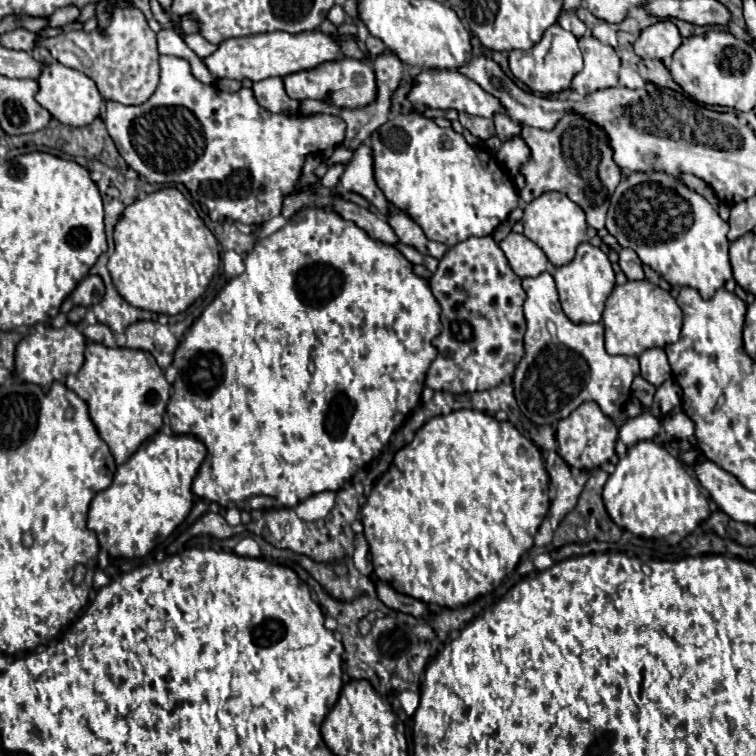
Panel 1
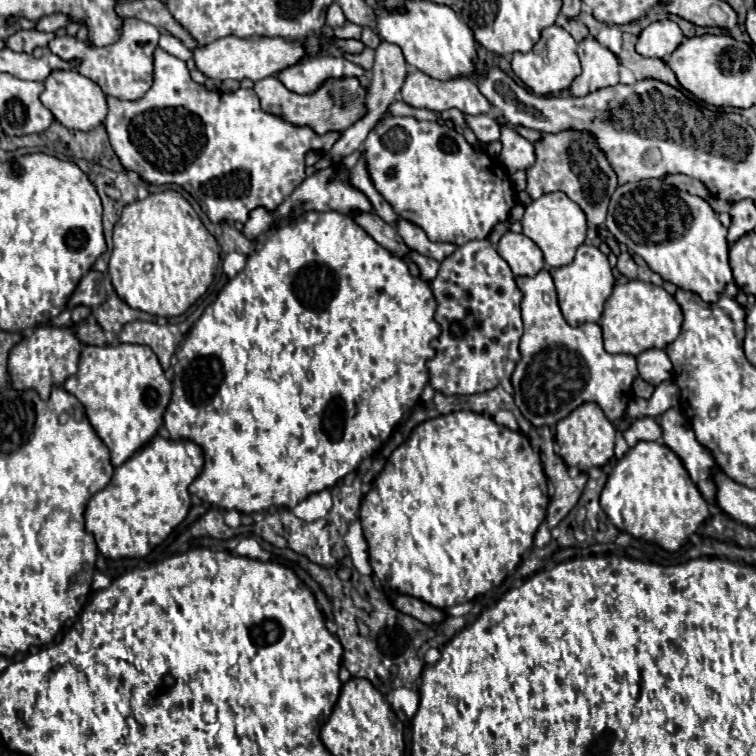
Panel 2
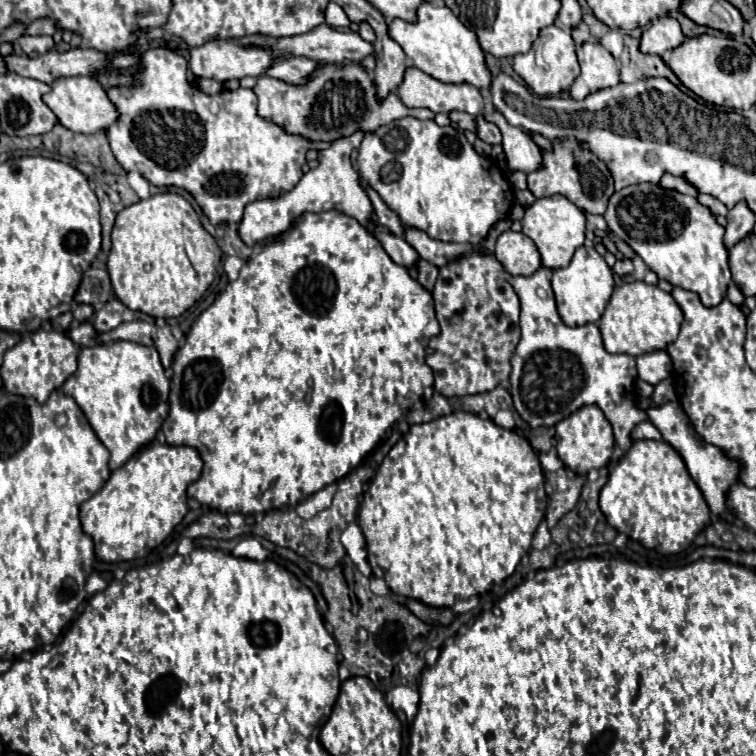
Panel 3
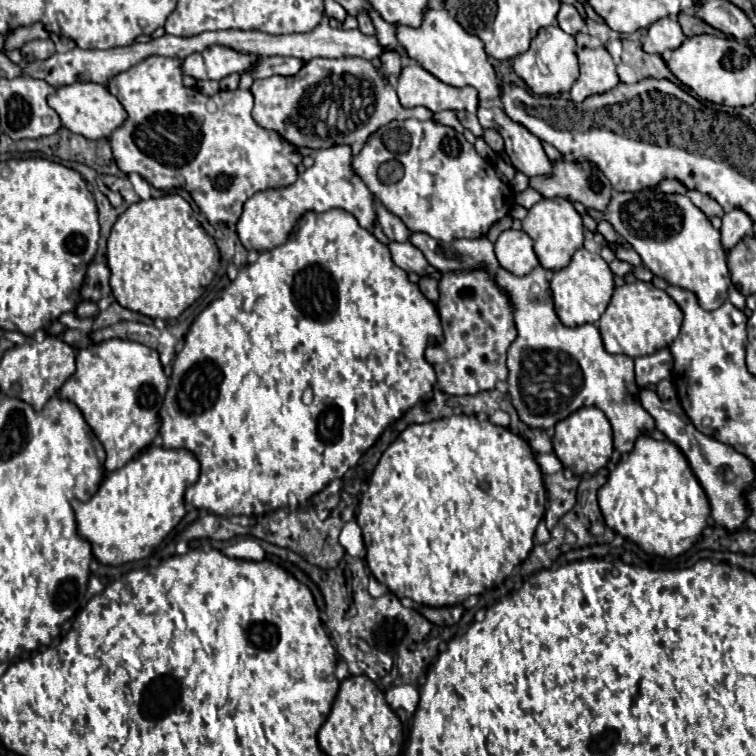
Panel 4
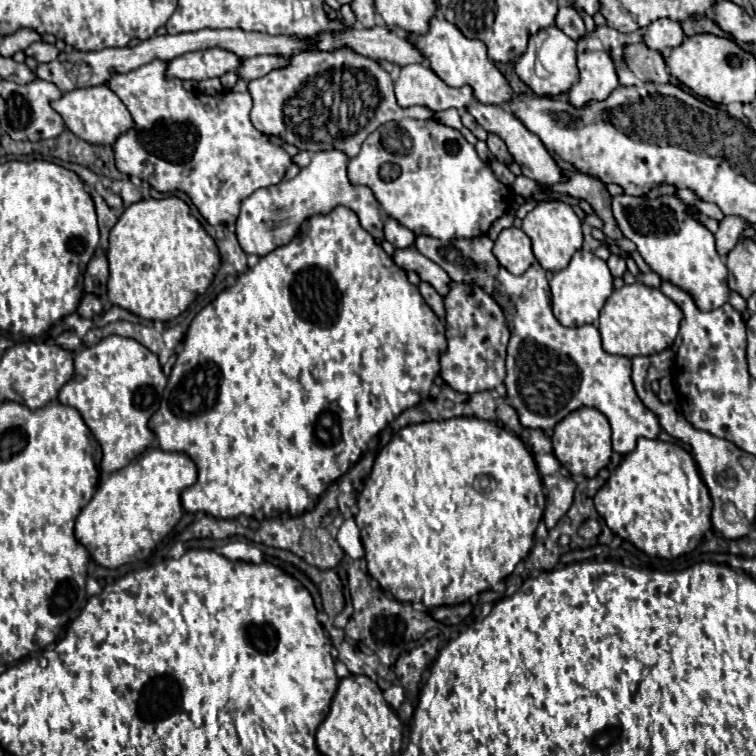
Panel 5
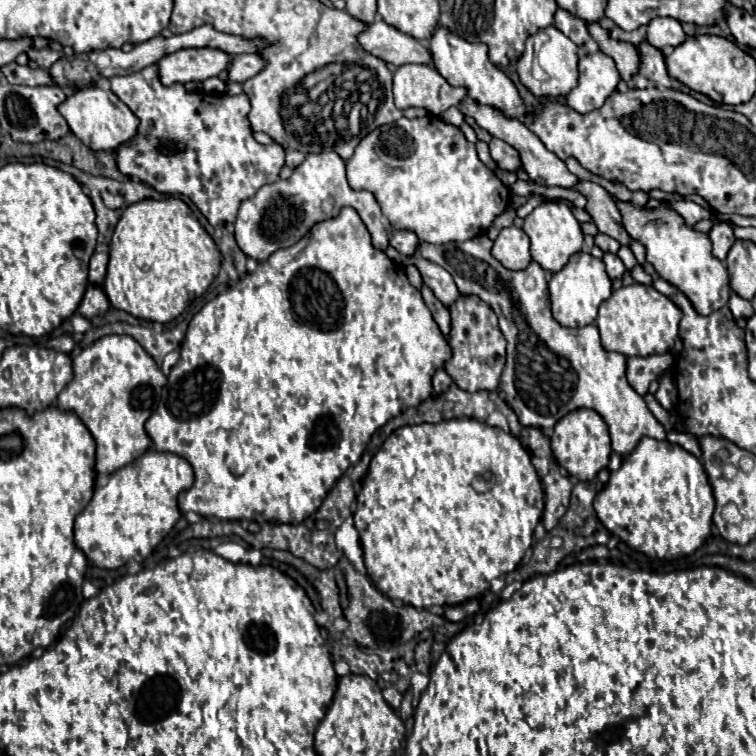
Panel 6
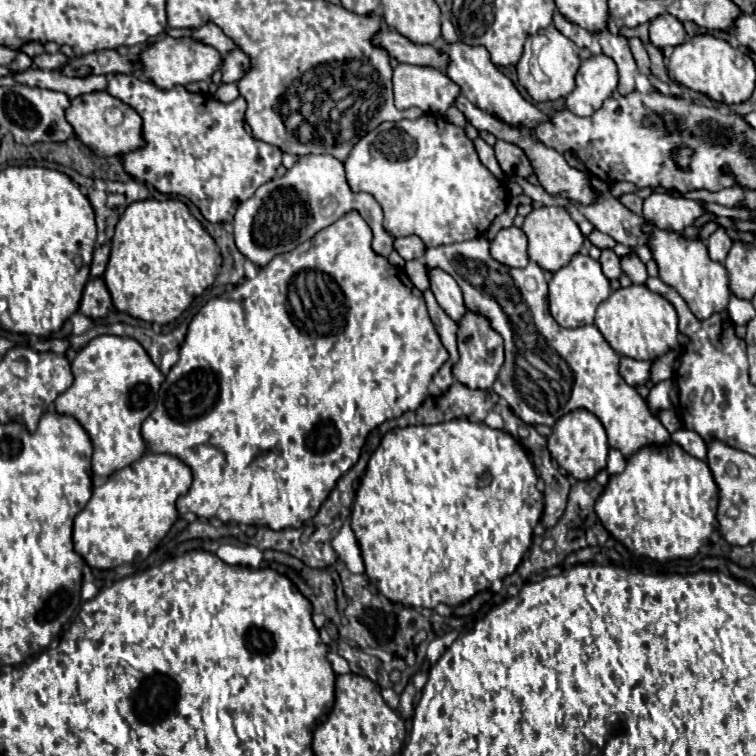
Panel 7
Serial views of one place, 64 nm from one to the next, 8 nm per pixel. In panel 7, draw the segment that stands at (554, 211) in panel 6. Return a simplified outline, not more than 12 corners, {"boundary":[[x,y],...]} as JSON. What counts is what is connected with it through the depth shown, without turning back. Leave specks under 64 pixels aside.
{"boundary":[[562,206],[534,208],[528,256],[558,272],[584,242]]}

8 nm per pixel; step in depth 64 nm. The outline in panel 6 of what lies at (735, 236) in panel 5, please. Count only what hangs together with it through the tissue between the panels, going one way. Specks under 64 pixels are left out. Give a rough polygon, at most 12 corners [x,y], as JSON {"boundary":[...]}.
{"boundary":[[716,224],[708,238],[712,254],[724,262],[736,242],[728,224]]}

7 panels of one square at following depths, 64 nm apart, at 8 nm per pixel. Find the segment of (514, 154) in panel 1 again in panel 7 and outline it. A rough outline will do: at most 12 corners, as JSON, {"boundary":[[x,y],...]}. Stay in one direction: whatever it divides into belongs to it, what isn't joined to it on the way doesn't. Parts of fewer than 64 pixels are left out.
{"boundary":[[464,94],[454,106],[476,130],[520,144],[542,188],[584,206],[598,200],[588,172],[524,128],[500,122]]}

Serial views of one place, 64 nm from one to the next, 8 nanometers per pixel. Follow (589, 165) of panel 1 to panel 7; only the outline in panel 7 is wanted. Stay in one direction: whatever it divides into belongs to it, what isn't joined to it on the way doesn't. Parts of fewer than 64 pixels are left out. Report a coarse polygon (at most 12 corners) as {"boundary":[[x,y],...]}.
{"boundary":[[612,196],[582,214],[628,248],[648,244],[644,218]]}

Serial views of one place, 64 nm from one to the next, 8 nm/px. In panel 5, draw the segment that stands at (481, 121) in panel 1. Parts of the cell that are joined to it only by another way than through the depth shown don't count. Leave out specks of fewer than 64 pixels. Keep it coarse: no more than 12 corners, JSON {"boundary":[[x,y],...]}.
{"boundary":[[488,136],[488,148],[506,166],[514,162],[504,140]]}

